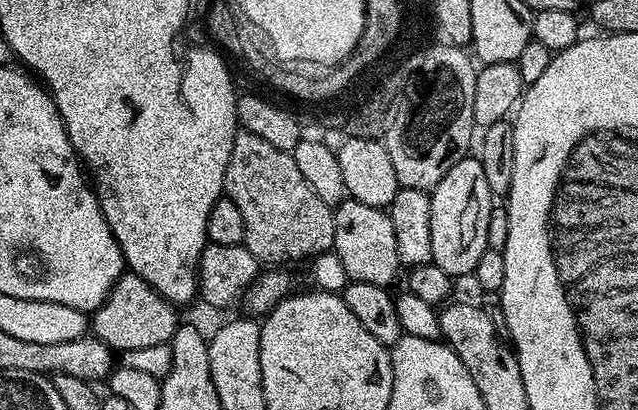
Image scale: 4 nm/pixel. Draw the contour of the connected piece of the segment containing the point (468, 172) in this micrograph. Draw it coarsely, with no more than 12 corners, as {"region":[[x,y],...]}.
{"region":[[478,156],[430,194],[433,263],[473,275],[492,195]]}

